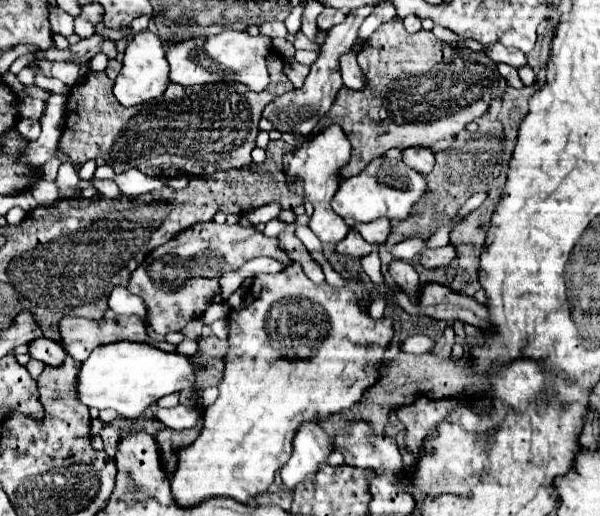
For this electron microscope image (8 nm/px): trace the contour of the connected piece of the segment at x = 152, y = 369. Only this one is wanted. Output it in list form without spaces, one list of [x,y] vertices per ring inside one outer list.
[[[113,342],[99,346],[81,364],[77,374],[77,398],[97,410],[115,410],[125,418],[139,418],[145,408],[155,404],[161,396],[181,392],[193,386],[193,366],[187,356],[169,354],[149,344]]]

